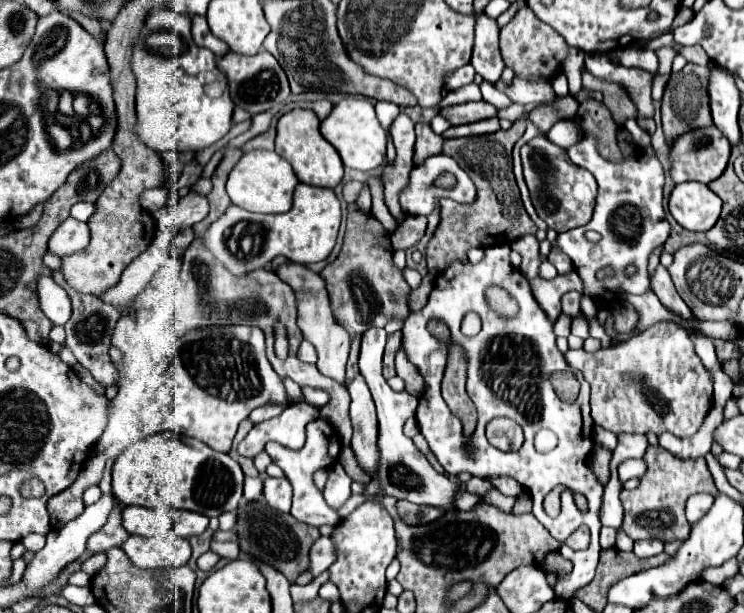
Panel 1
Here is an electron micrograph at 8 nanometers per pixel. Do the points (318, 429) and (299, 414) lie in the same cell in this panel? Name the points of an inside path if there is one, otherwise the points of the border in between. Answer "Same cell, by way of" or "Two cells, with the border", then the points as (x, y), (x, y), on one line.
Two cells, with the border (264, 450), (267, 442), (270, 441), (287, 444), (292, 449), (301, 449), (306, 442), (307, 424), (322, 416)

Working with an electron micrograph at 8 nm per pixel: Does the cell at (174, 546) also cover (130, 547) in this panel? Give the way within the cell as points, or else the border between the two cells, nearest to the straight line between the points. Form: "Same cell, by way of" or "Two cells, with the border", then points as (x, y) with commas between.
Same cell, by way of (159, 544)

